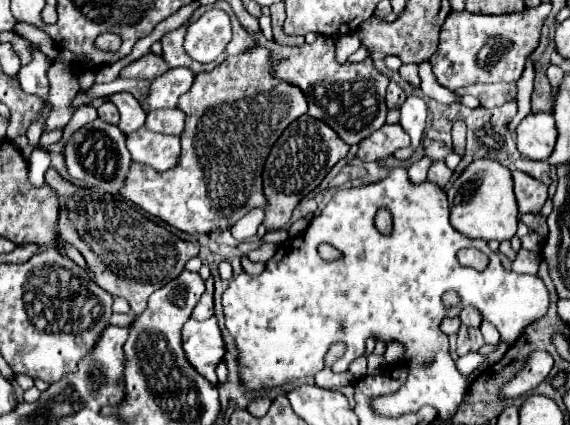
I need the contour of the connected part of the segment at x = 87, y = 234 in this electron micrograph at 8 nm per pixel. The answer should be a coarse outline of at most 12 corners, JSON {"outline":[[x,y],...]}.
{"outline":[[48,168],[60,234],[142,314],[198,254],[126,200]]}

